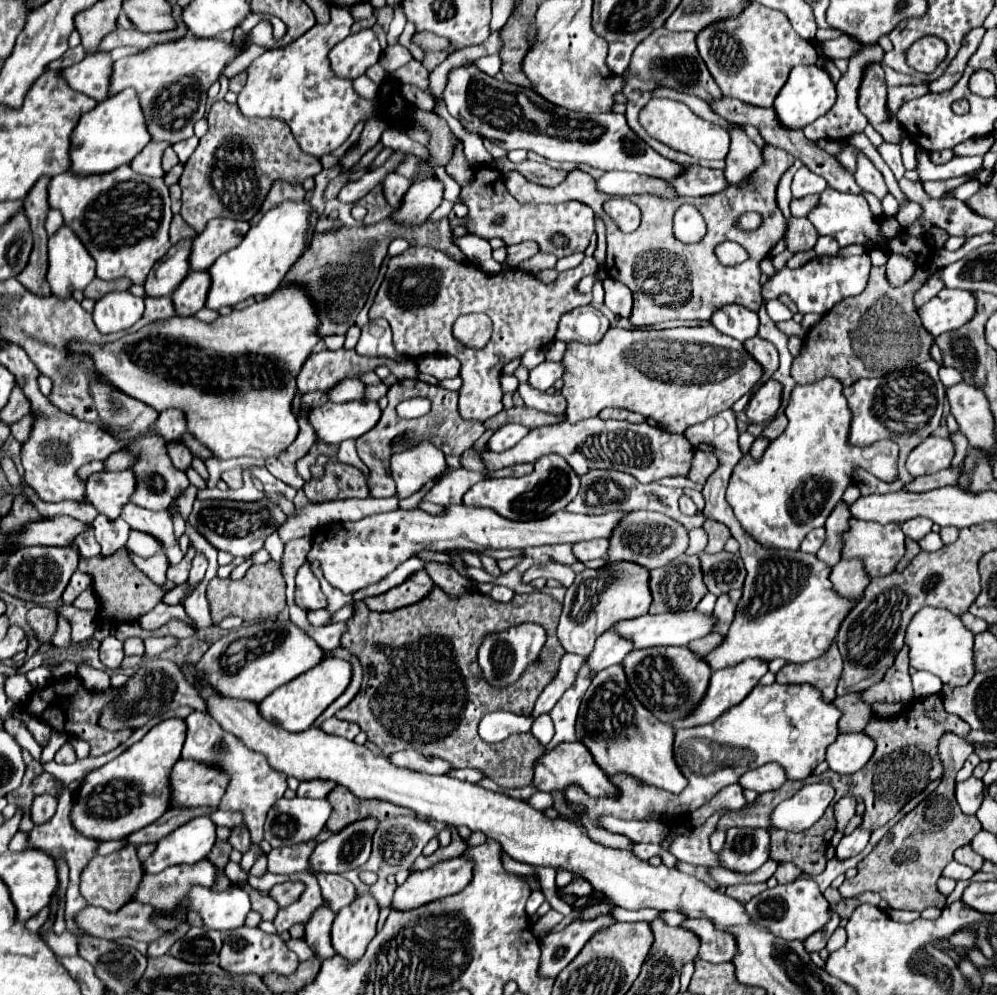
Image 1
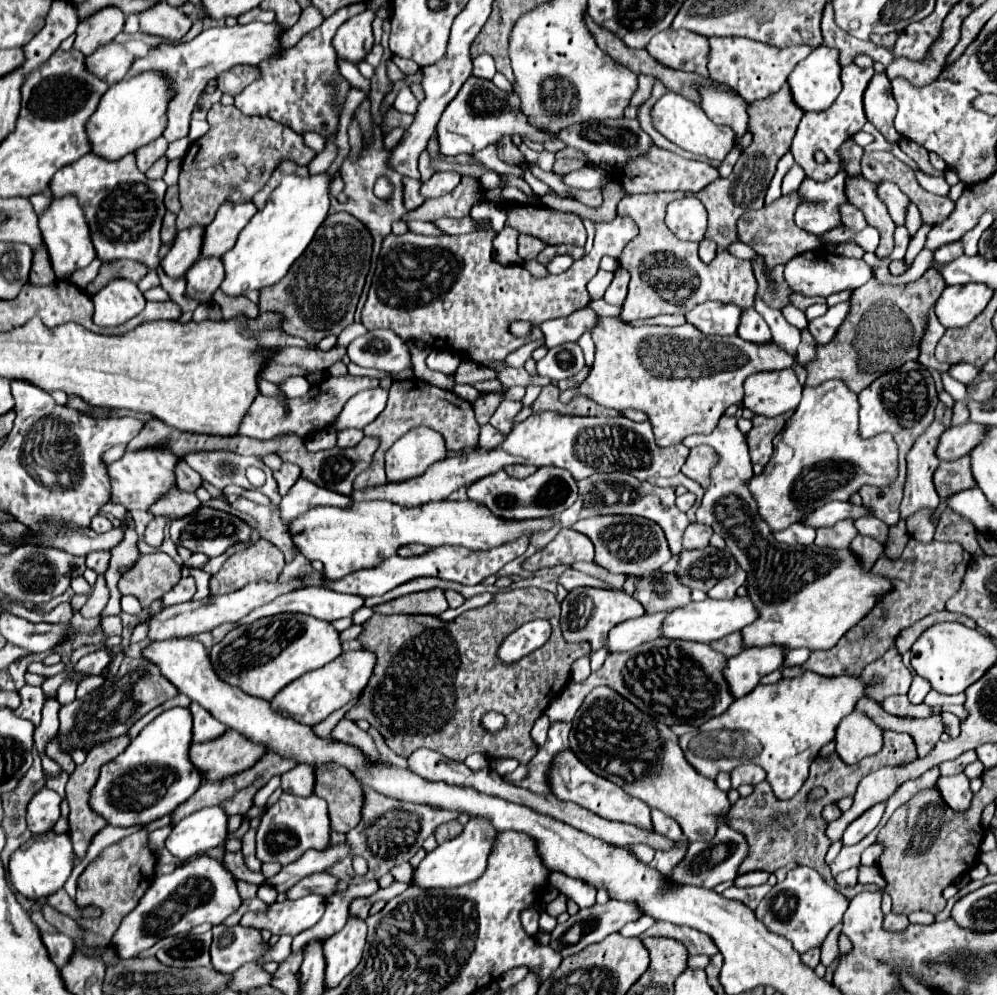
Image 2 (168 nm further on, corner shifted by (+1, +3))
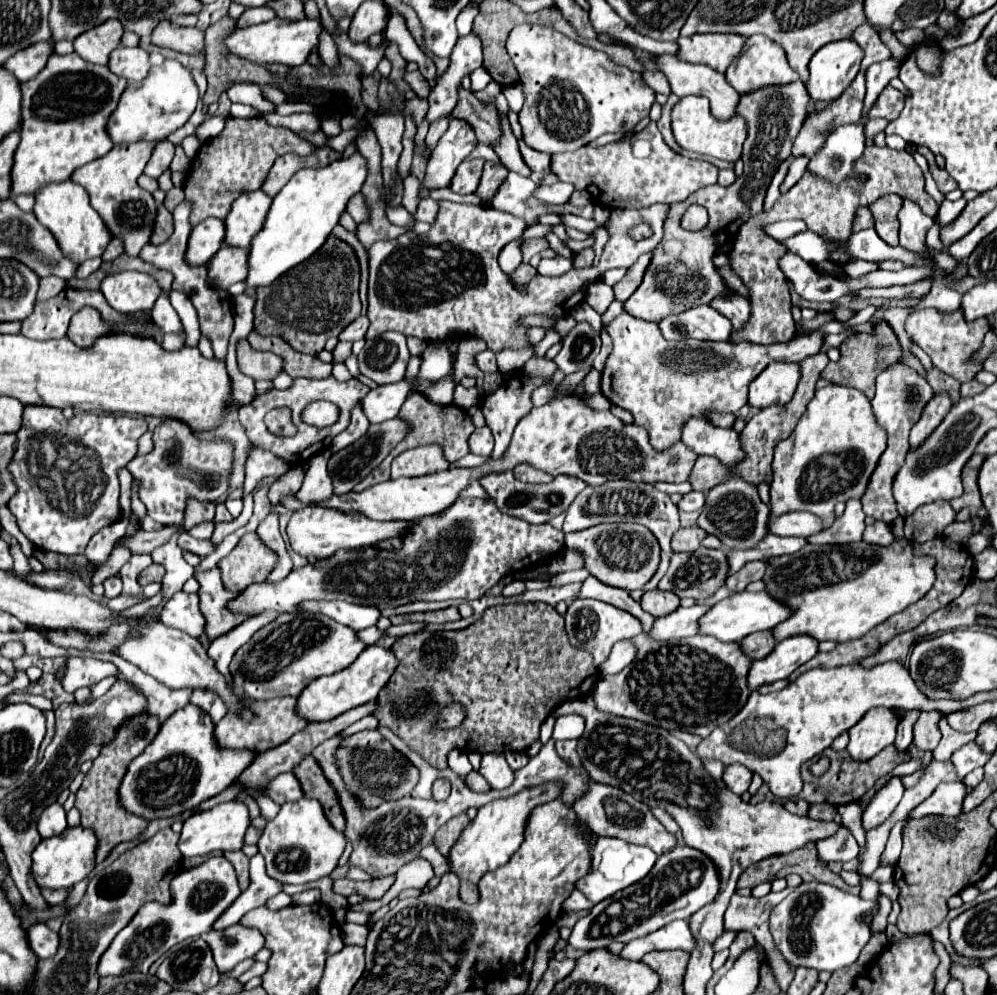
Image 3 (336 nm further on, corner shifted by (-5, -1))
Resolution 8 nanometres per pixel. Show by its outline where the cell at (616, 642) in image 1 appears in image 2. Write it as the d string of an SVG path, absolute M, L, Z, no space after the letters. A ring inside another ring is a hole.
M668 612L644 614L636 620L626 620L618 626L614 626L608 634L610 652L632 650L644 642L652 642L658 636L662 636L662 618L666 618L666 614Z

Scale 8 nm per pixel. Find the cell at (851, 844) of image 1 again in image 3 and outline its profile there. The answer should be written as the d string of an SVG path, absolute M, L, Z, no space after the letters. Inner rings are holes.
M890 778L888 784L872 798L868 808L864 810L864 814L862 814L864 830L868 832L868 830L880 826L894 812L902 794L904 794L904 786L902 786L900 778Z

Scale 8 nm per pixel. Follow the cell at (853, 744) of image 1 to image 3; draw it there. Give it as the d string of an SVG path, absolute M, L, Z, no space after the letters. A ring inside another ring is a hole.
M868 710L868 714L864 714L864 718L856 726L852 726L852 730L848 730L850 744L846 750L850 758L858 762L874 758L896 740L898 722L900 718L894 710Z

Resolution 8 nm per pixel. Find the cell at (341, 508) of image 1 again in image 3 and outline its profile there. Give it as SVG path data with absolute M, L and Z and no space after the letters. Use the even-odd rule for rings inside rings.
M330 450L314 454L308 460L308 470L302 482L302 488L296 492L296 500L304 506L326 502L332 496L332 484L326 482L326 462L330 458Z

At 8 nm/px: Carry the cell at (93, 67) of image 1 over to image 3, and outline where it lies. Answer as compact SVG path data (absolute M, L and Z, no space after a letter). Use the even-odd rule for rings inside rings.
M118 46L118 48L110 54L108 68L110 68L116 76L126 78L128 82L142 80L142 78L148 74L148 70L150 70L148 54L146 54L146 50L142 50L142 48Z

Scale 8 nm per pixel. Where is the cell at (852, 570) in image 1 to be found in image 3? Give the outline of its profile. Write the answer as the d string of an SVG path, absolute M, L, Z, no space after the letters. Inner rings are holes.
M876 522L874 526L866 526L866 530L864 530L864 542L878 544L878 546L890 546L894 542L894 536L892 536L888 524Z

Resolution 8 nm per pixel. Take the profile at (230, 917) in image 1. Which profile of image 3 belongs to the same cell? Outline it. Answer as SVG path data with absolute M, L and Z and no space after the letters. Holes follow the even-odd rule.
M214 856L190 870L180 870L170 884L170 894L174 896L172 902L148 902L148 916L134 916L130 924L118 932L110 948L100 958L100 976L116 976L128 970L146 974L168 948L186 938L198 938L200 934L212 930L214 922L240 896L240 892L236 872L224 856Z

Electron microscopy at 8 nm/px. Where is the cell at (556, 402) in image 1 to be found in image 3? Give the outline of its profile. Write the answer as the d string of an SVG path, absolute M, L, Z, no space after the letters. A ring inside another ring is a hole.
M490 350L480 352L480 354L476 356L476 364L478 364L478 368L484 370L484 372L498 372L496 356L494 356L494 352L490 352Z

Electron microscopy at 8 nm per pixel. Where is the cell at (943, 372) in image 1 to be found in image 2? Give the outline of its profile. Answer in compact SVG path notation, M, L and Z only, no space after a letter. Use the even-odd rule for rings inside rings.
M960 362L960 364L956 364L956 366L950 366L950 376L956 378L958 382L962 382L962 384L974 382L978 374L980 374L980 370L978 370L976 366L966 364L966 362Z

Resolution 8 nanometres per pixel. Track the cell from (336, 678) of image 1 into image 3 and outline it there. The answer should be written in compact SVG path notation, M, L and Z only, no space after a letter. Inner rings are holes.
M368 646L348 668L344 668L332 676L320 676L320 678L312 680L298 696L296 712L306 722L332 720L332 718L348 712L350 708L356 708L356 706L362 706L364 702L376 700L378 692L388 682L388 678L392 676L394 670L396 670L396 658L394 658L392 650L386 650L380 646Z

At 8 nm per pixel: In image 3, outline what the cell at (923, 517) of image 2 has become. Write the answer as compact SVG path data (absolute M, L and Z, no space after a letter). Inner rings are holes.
M930 502L928 506L920 506L916 514L906 518L904 536L910 542L928 542L932 538L942 536L944 528L956 520L954 508L946 502Z

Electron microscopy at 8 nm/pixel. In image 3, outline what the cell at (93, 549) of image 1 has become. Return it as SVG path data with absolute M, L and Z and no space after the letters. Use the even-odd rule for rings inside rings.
M110 576L110 578L106 578L104 580L104 596L106 598L114 598L114 596L118 596L120 592L122 592L122 580L120 580L120 576Z

